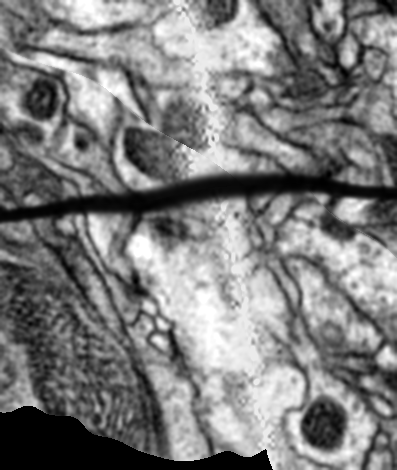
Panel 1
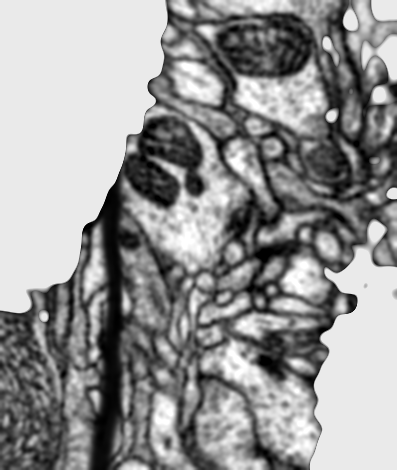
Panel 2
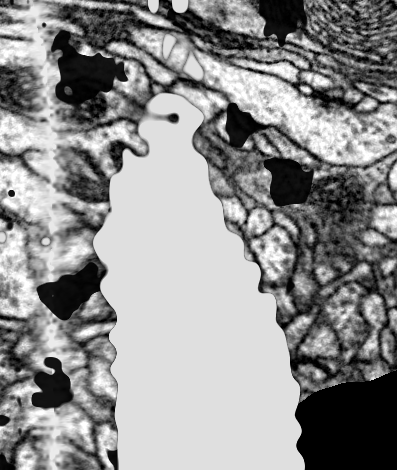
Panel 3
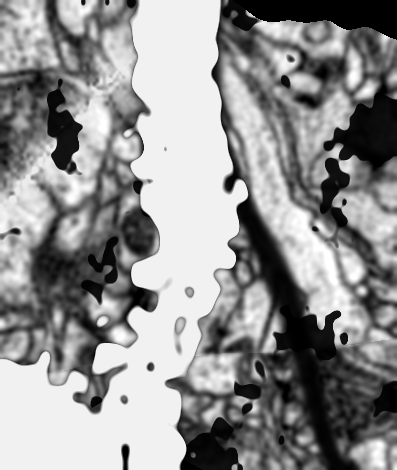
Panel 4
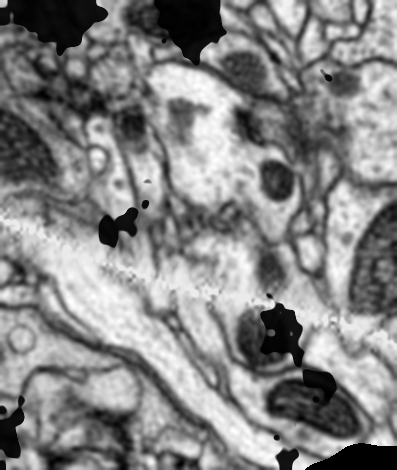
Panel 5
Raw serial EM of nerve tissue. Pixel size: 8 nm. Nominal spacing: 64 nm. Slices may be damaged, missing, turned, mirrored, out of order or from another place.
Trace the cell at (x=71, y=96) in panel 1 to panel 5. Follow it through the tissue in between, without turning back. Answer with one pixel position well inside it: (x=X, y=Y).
(x=368, y=381)

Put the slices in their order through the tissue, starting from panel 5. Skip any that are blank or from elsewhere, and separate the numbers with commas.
5, 4, 3, 2, 1

